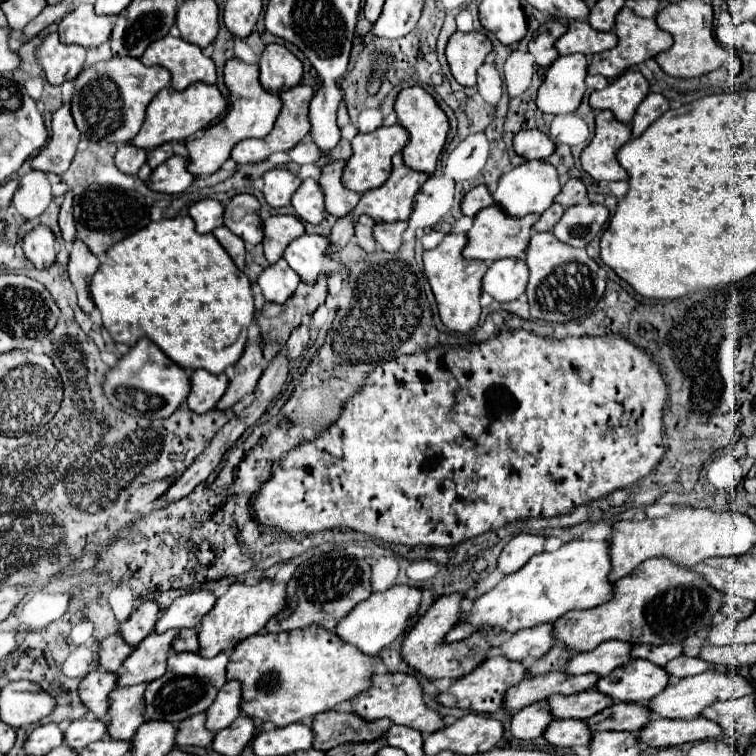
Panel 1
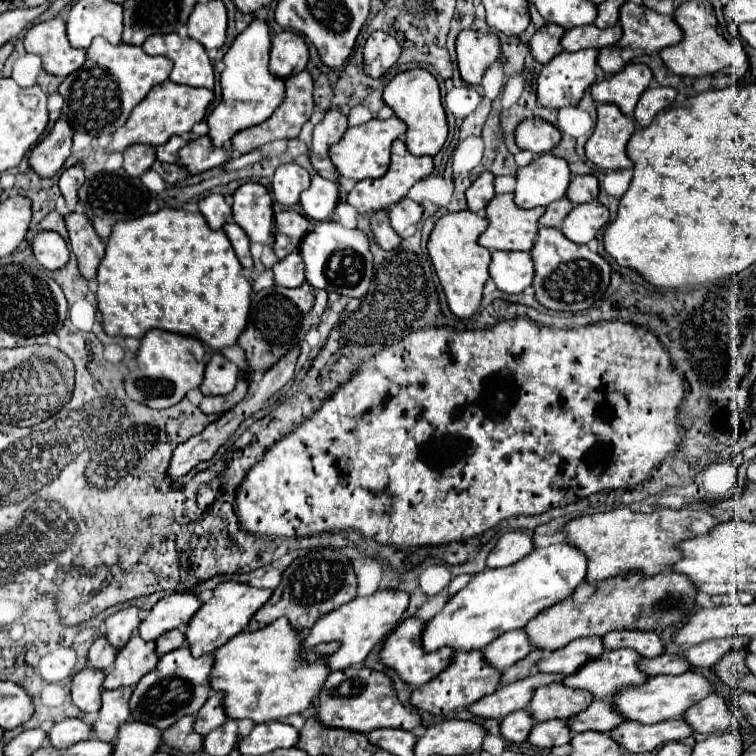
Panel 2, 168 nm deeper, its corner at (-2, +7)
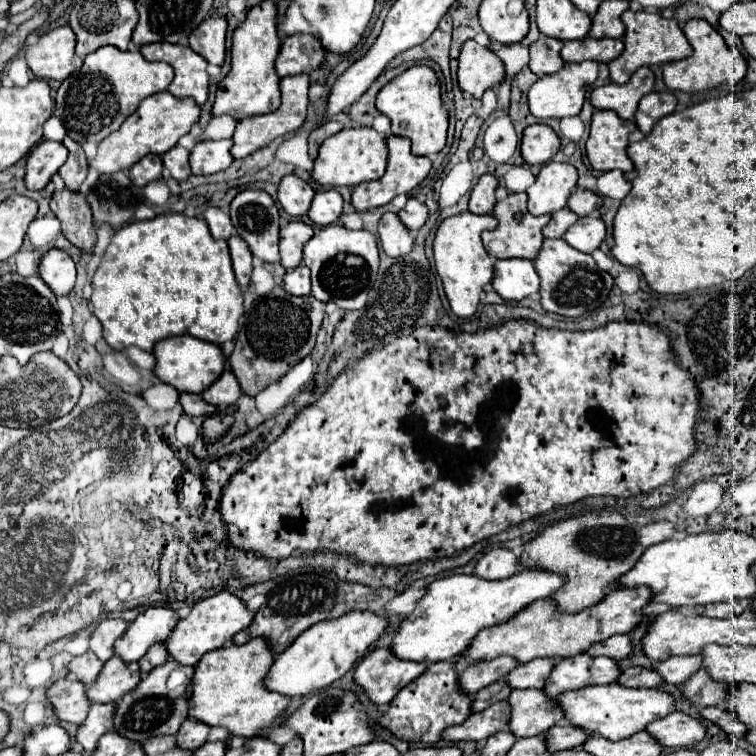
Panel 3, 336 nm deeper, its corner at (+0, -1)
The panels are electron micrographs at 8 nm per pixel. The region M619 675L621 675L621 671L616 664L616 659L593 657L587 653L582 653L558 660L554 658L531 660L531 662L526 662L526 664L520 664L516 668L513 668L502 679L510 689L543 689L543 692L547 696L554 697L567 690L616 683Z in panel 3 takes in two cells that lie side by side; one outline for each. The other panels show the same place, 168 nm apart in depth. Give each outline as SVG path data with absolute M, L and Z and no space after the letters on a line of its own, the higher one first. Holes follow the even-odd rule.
M582 653L558 659L542 689L547 696L554 697L567 690L616 683L619 675L616 659Z
M538 658L526 664L520 664L503 676L503 682L510 689L542 690L556 661L554 658Z

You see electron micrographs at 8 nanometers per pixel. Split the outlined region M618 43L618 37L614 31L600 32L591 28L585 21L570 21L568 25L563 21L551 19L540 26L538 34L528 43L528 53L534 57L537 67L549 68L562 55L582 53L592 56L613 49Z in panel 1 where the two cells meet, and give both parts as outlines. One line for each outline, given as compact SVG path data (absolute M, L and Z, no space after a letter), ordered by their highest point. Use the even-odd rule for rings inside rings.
M551 19L540 26L538 34L528 43L528 53L537 67L549 68L560 57L555 45L568 26L563 21Z
M570 21L567 26L567 32L556 41L555 45L560 56L582 53L590 57L613 49L618 43L614 31L596 31L585 21Z

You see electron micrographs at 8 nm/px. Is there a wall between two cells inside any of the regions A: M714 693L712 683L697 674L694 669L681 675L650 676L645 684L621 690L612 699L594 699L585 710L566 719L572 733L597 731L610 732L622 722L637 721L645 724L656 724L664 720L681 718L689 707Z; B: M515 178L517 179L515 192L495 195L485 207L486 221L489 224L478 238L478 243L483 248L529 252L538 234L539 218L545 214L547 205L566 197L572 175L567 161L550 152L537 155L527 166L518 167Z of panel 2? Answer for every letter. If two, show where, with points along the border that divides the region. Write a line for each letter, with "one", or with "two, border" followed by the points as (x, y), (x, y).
A: two, border (611, 699), (613, 707), (626, 720)
B: two, border (512, 192), (513, 201), (523, 208), (538, 205), (545, 207)

